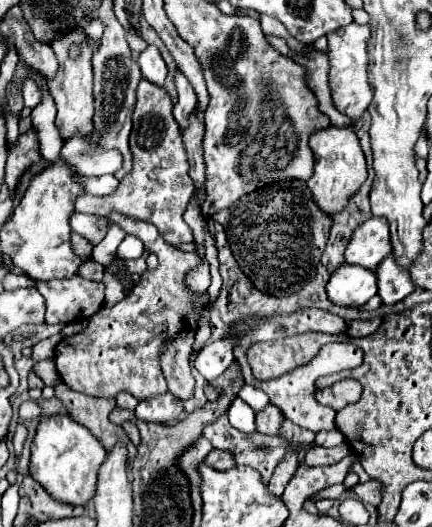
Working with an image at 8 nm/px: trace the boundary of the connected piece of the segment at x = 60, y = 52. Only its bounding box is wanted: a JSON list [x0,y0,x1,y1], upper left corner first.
[49,26,93,140]

